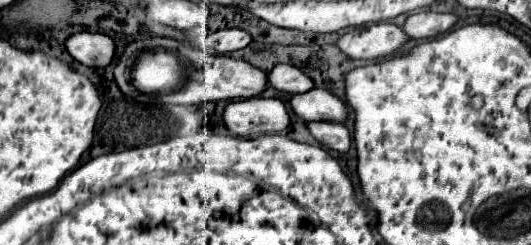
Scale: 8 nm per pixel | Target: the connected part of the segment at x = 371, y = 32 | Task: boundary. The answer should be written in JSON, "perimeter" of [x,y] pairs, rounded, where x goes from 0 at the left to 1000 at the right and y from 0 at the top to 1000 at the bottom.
{"perimeter":[[[710,90],[665,114],[631,171],[646,220],[669,245],[706,245],[763,196],[763,131],[736,90]]]}

